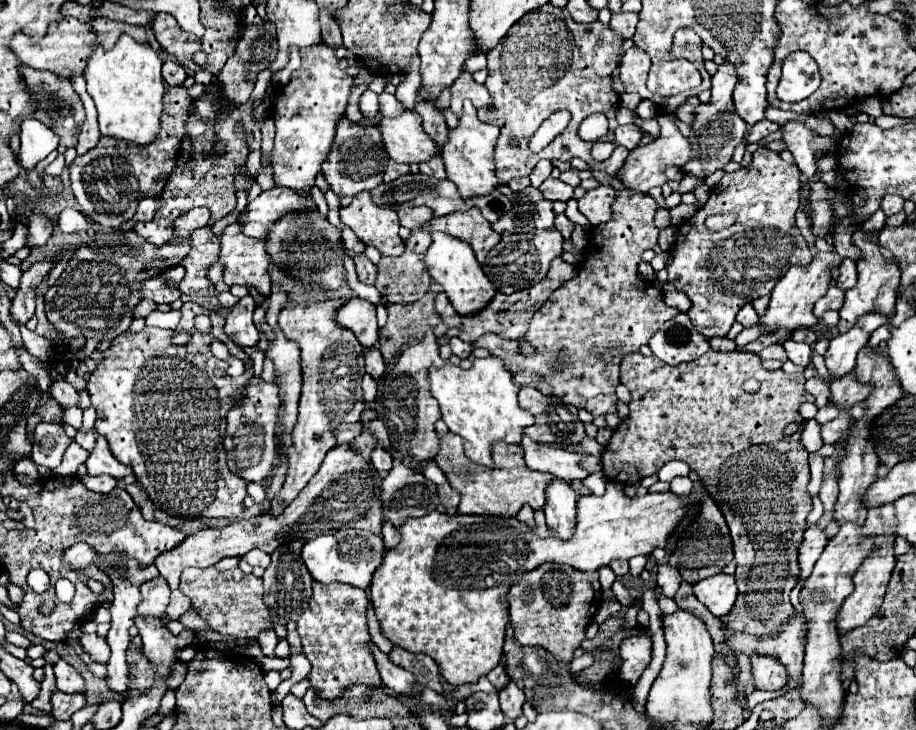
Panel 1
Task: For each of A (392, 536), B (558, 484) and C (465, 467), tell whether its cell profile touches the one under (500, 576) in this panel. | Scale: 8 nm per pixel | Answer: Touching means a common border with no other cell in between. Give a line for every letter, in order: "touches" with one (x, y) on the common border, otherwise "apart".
A: touches (397, 544)
B: touches (573, 526)
C: touches (485, 514)

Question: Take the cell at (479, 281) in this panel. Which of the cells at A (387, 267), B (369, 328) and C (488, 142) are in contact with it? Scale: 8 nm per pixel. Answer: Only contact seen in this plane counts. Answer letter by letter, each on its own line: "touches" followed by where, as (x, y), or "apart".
A: touches (423, 258)
B: apart
C: apart

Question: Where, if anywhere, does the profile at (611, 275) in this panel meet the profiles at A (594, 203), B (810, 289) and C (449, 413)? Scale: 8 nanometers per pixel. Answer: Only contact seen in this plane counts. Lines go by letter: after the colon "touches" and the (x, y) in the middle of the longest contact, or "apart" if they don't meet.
A: touches (610, 210)
B: apart
C: touches (506, 369)

